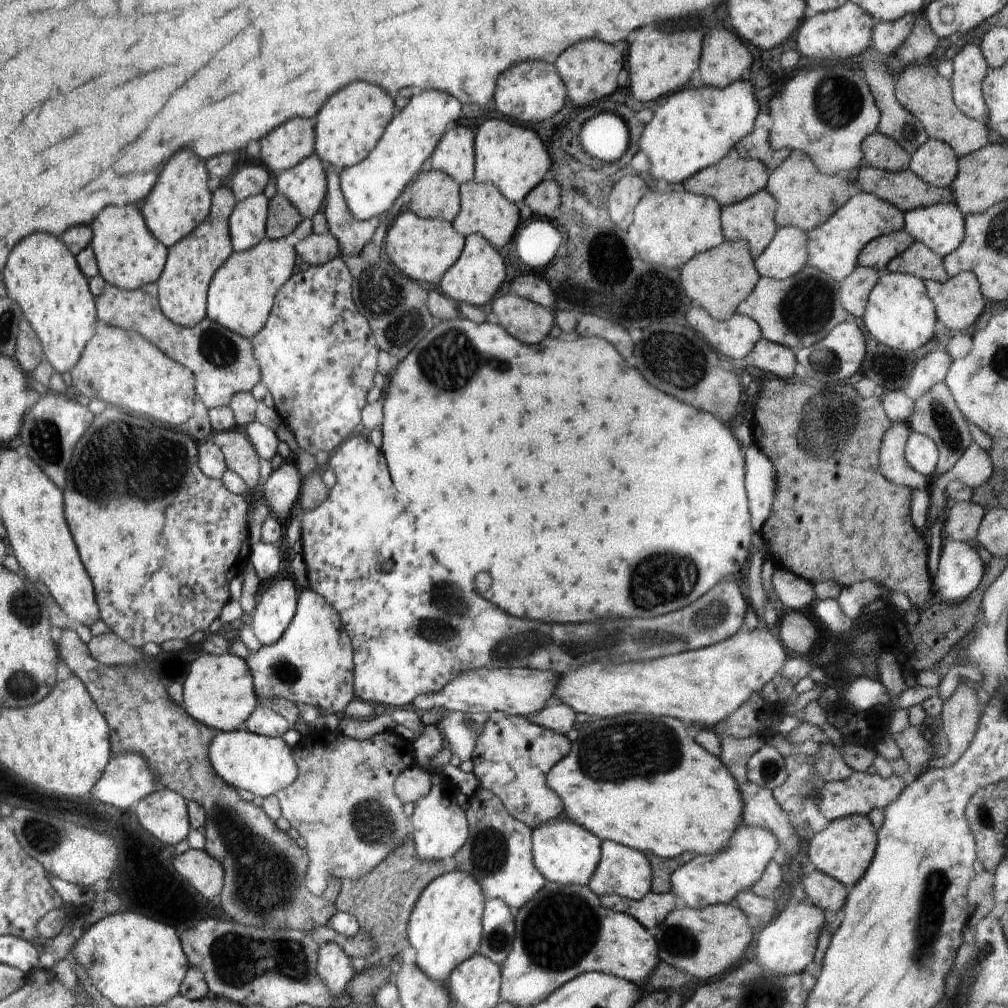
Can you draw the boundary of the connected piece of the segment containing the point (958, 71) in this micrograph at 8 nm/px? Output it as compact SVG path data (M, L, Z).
M966 44L952 59L954 74L950 78L958 110L973 119L985 120L986 103L982 83L989 66L976 44Z

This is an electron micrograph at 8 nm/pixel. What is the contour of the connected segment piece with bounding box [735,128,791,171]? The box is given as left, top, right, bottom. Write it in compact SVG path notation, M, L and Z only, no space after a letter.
M754 128L736 144L735 149L740 158L758 159L769 171L776 170L790 156L791 151L789 148L772 150L769 132L764 128Z

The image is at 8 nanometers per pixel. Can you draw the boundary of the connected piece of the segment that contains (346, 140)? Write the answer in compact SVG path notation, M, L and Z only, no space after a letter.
M354 82L338 90L318 112L315 123L315 153L330 167L348 168L358 164L374 150L395 114L395 102L392 102L392 98L382 88L368 82Z

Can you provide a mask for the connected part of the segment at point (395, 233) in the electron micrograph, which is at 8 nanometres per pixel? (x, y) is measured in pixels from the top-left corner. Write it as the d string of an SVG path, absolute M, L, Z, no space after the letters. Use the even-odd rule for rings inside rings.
M409 210L404 213L400 212L395 218L392 227L386 233L386 241L384 241L384 244L385 257L394 263L396 268L398 268L404 276L414 280L420 280L420 282L426 281L439 284L446 270L460 258L460 253L465 245L465 237L456 232L451 222L442 219L419 217Z

